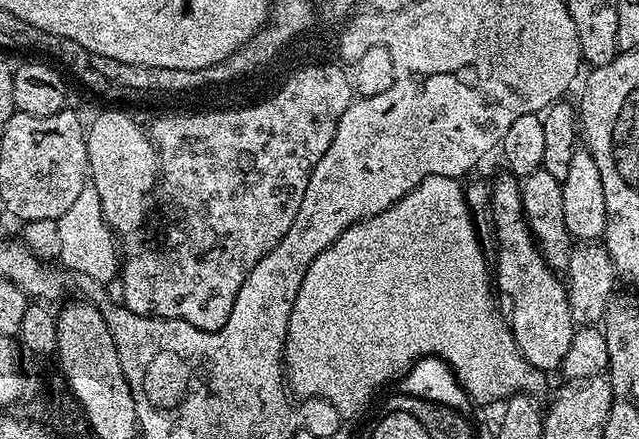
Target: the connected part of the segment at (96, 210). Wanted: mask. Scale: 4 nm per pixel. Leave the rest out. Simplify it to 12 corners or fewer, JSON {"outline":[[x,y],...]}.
{"outline":[[92,184],[57,220],[64,269],[118,277],[114,233]]}

